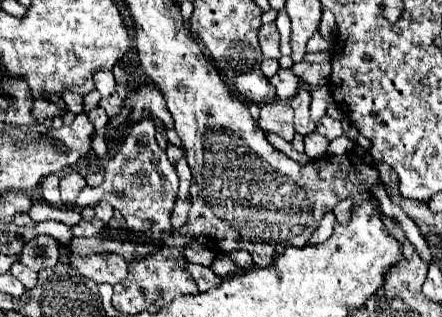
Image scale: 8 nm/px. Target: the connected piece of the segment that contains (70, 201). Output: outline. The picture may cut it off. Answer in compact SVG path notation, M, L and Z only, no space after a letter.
M72 172L60 180L61 201L69 208L74 207L79 191L85 187L85 177L78 172Z

